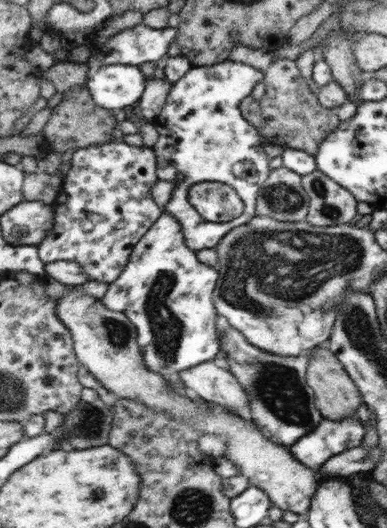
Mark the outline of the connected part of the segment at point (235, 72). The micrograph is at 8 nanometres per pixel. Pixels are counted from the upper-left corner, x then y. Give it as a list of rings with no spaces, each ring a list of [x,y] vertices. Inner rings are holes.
[[[231,59],[210,66],[192,66],[185,75],[173,83],[167,94],[165,105],[153,120],[159,132],[157,143],[153,145],[154,152],[158,157],[159,180],[177,182],[164,213],[173,215],[179,221],[185,244],[194,252],[214,248],[229,231],[251,222],[256,215],[256,199],[259,189],[268,179],[270,159],[264,151],[266,142],[263,141],[258,129],[243,117],[239,110],[239,103],[251,95],[255,84],[263,81],[264,77],[263,71]],[[205,181],[222,182],[229,185],[243,200],[244,211],[241,216],[226,223],[213,223],[203,219],[188,200],[188,192],[194,184]]]

